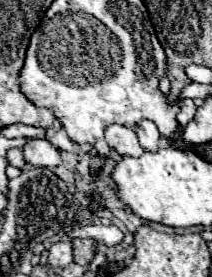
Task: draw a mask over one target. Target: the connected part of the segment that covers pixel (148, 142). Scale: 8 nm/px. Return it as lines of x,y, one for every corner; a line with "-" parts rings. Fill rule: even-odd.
151,120
139,122
137,128
135,128
135,132
137,132
139,142
141,142
141,146
143,146
145,150
155,152
155,150
159,148
159,130
157,130
157,126
155,126

